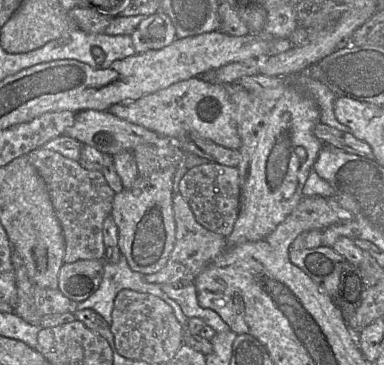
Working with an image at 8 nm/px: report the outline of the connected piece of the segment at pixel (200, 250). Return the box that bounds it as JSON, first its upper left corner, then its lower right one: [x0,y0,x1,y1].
[144,194,227,287]

